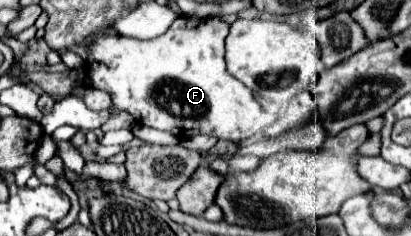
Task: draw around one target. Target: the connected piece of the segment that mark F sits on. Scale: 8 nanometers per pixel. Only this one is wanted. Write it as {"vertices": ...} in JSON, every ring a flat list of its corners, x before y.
{"vertices":[[178,16,178,20,172,22,172,26,158,38,152,40,136,40,136,38,126,38,118,34,102,34,98,36,90,46,88,46,88,60,86,60,86,70,88,70,88,88,94,90,104,90,112,98,112,106,108,110,94,112,86,108,84,100,80,94,70,94,64,100,58,100,52,108,50,114,44,114,40,126,44,134,52,134,56,128,68,124,78,130,96,130,100,128,112,114,124,110,128,112,136,122,156,128,156,130,166,130,174,134,176,138,184,140,194,134,208,134,216,136,222,140,232,140,240,142,256,132,264,130,278,118,278,108,274,102,258,98,250,88,246,88,242,82,238,82,234,76,228,74,226,64,224,64,224,40,230,32,230,24,220,20,218,16,210,18,190,18,190,16]]}

